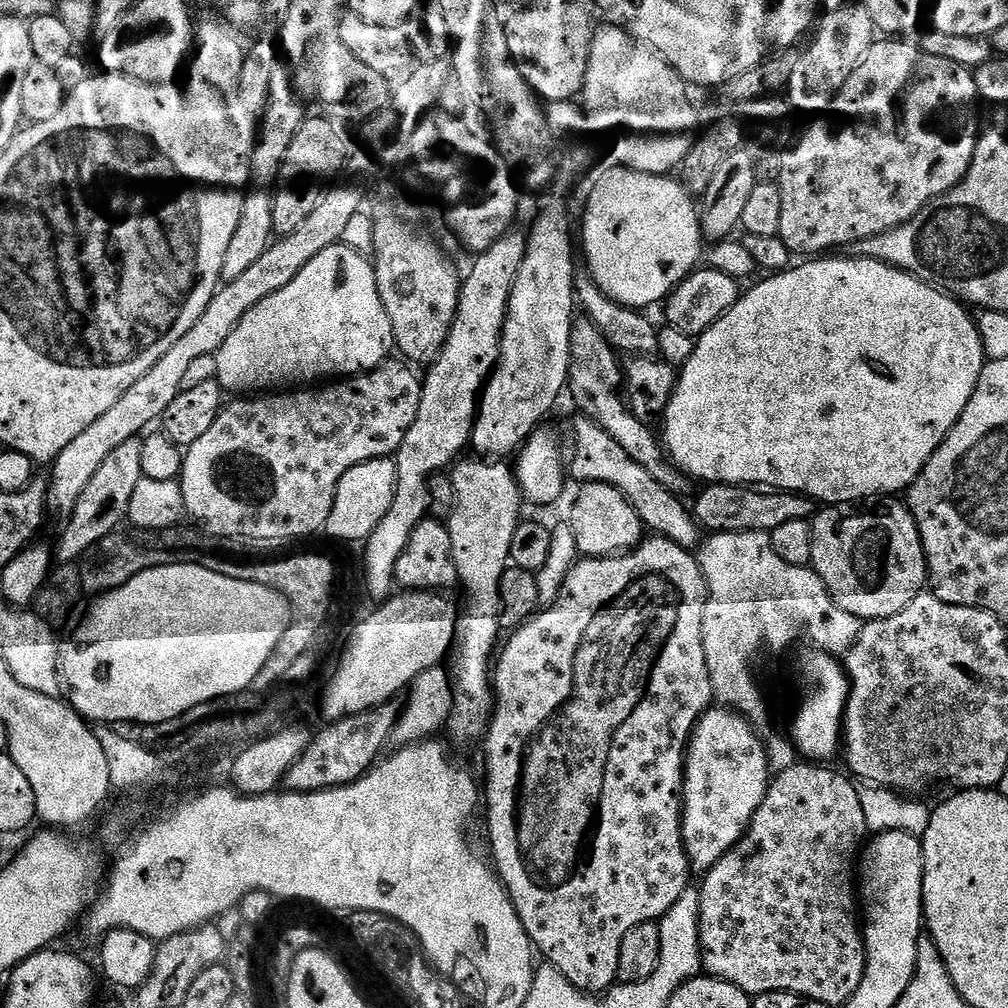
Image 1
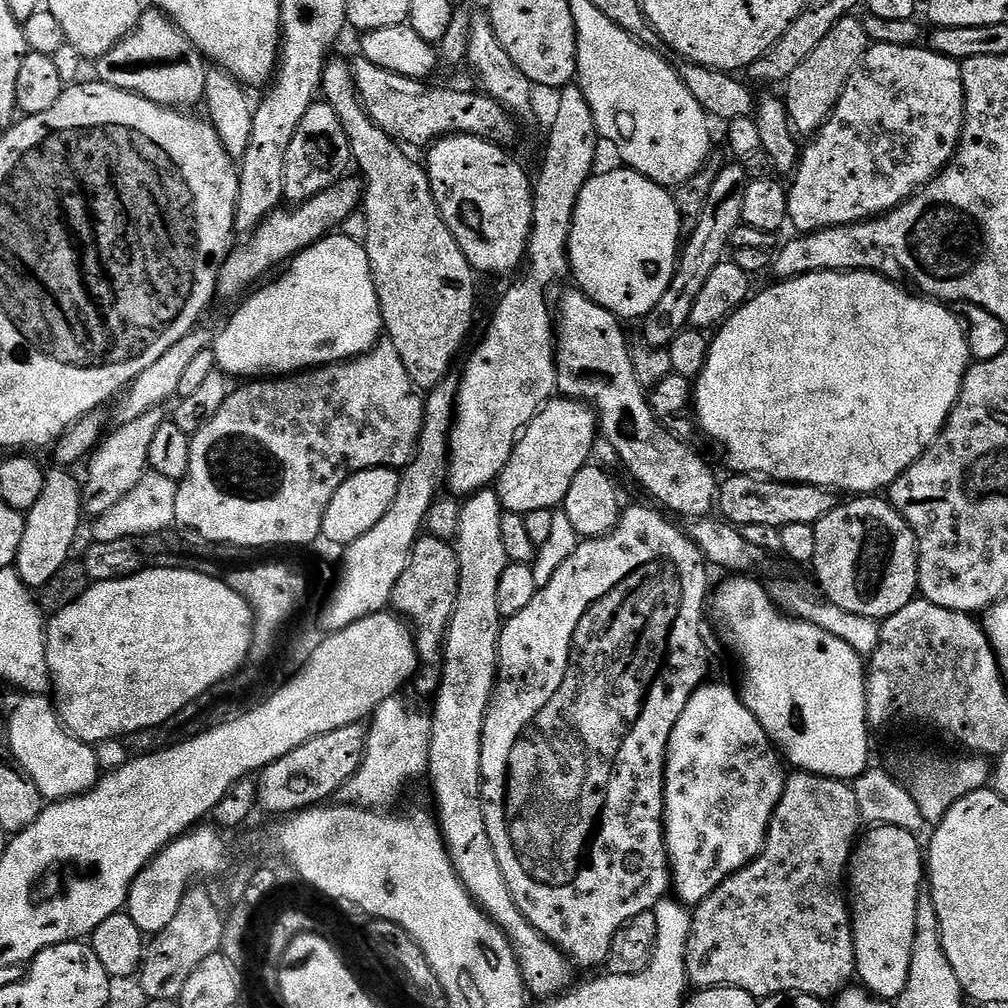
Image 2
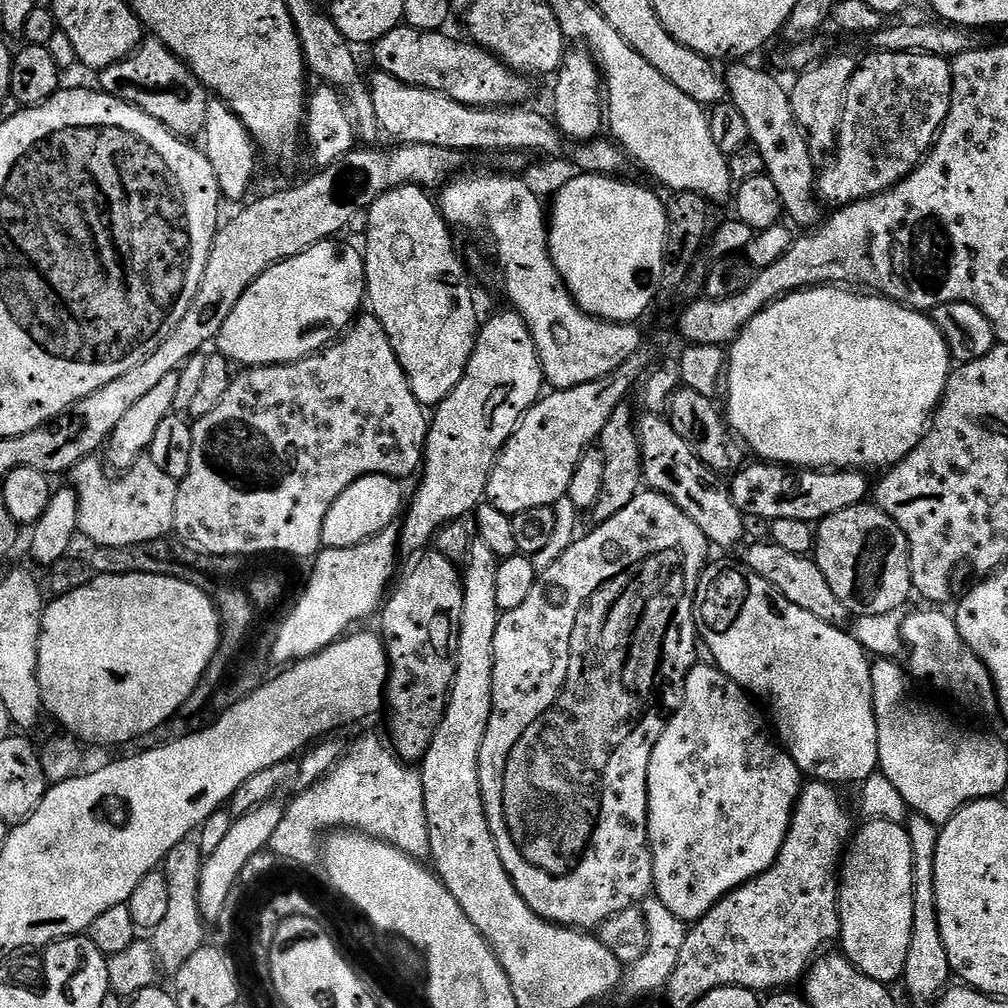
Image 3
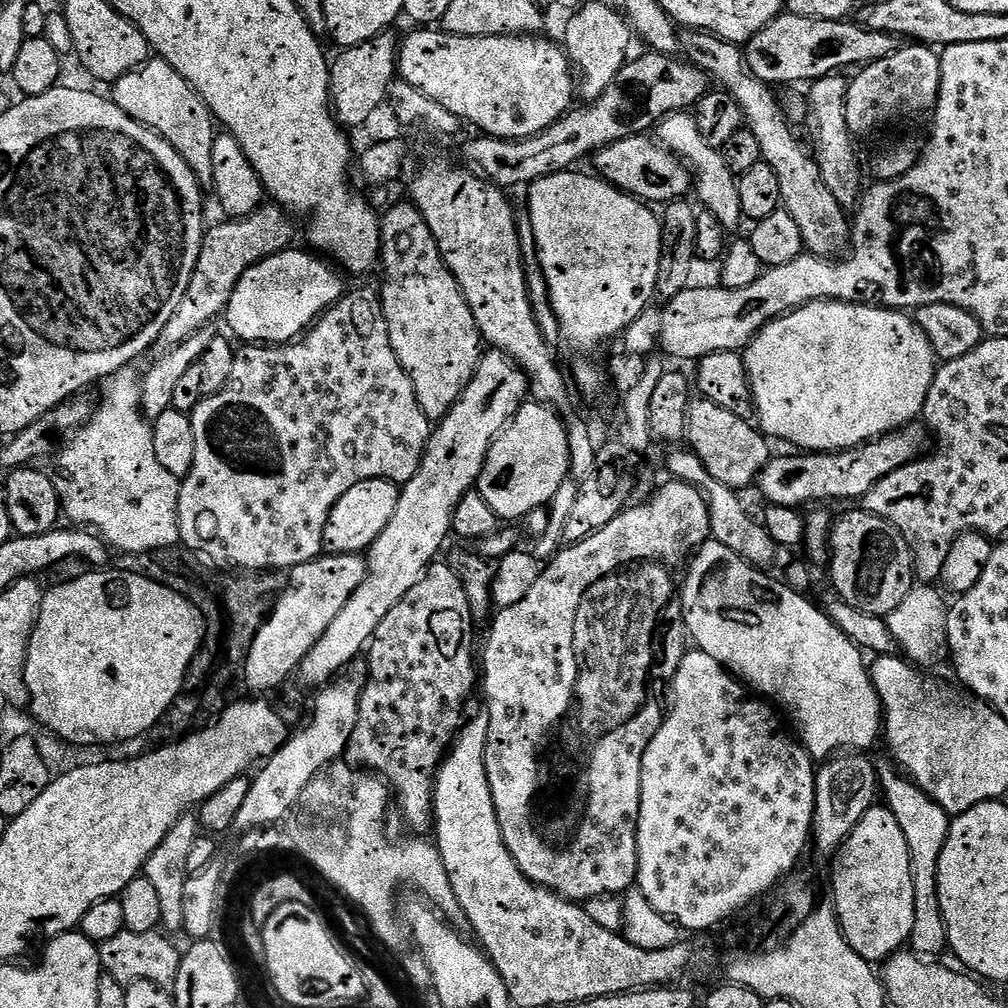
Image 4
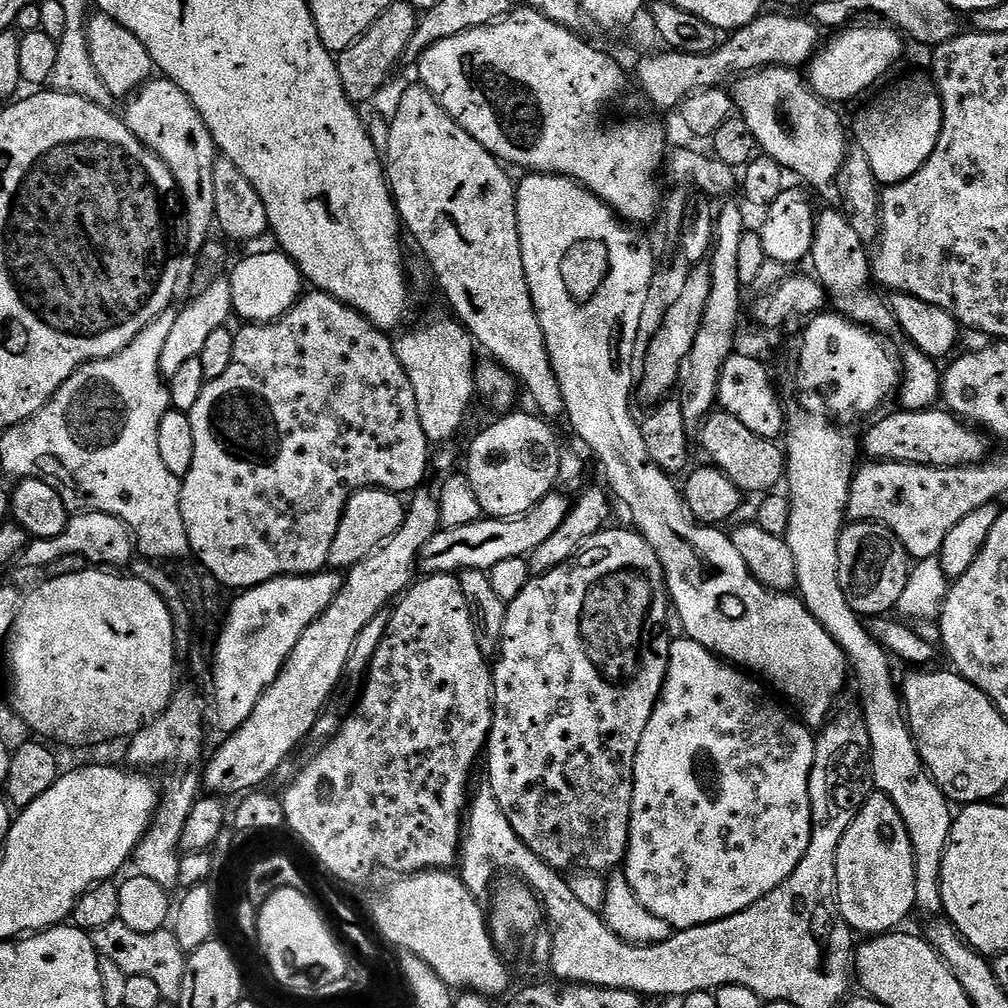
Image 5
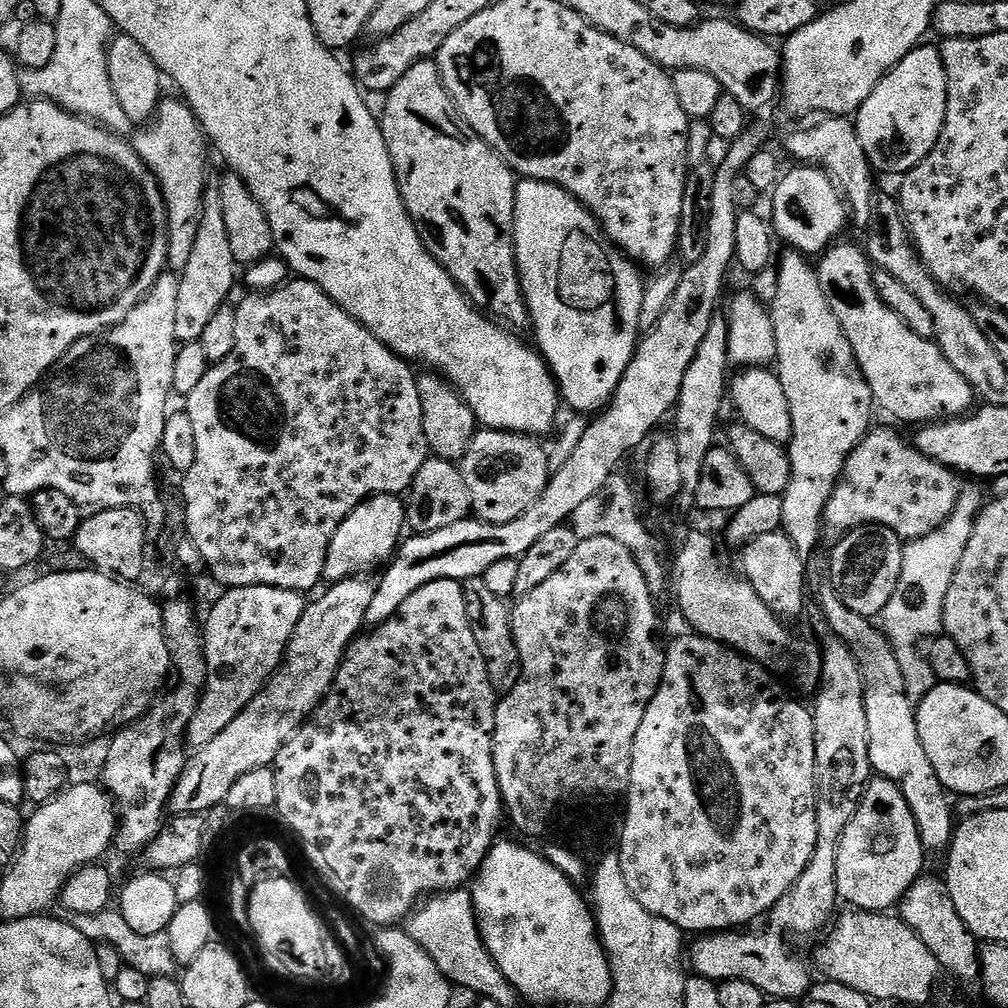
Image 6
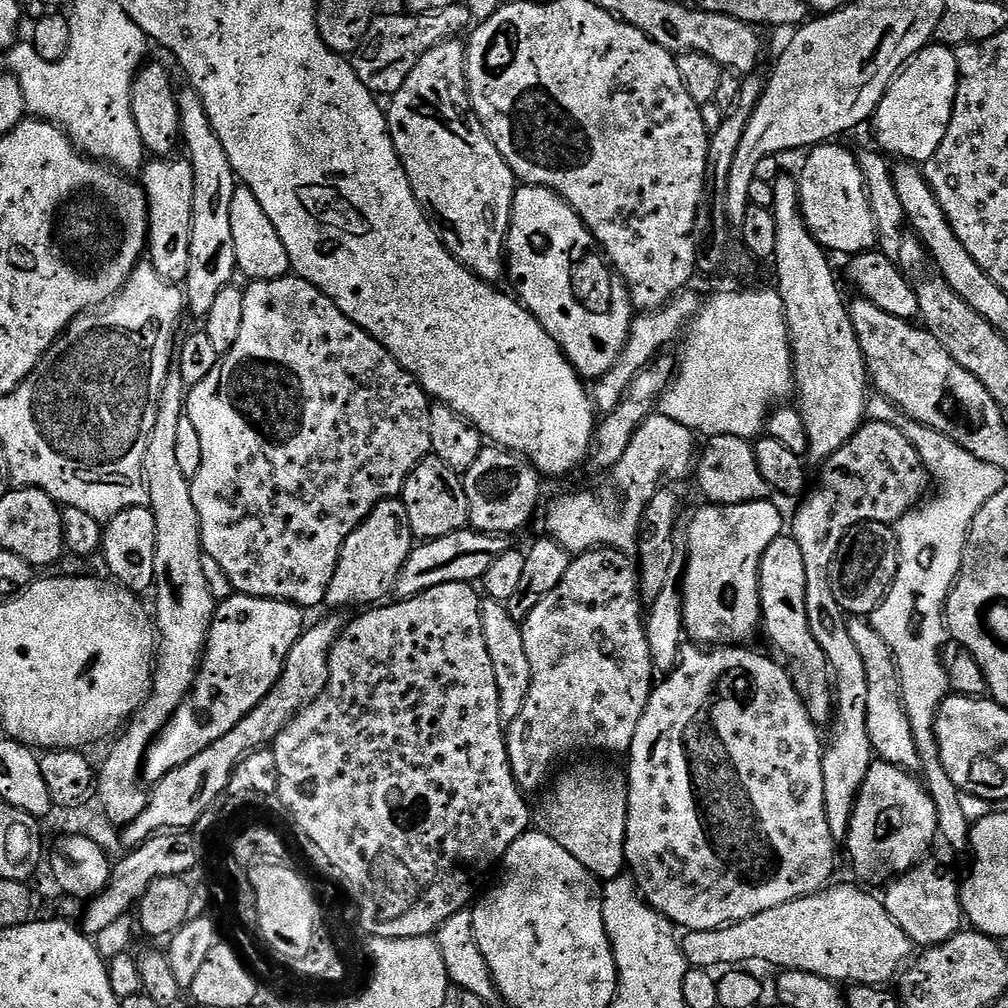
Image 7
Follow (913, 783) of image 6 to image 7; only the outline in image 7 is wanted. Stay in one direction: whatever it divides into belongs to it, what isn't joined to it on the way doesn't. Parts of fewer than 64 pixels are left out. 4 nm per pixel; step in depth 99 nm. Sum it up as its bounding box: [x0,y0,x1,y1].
[848,618,920,770]

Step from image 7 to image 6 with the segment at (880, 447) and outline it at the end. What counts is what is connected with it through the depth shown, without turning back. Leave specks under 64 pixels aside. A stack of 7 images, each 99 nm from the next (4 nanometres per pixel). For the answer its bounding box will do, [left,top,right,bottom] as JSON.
[690,434,961,1001]

